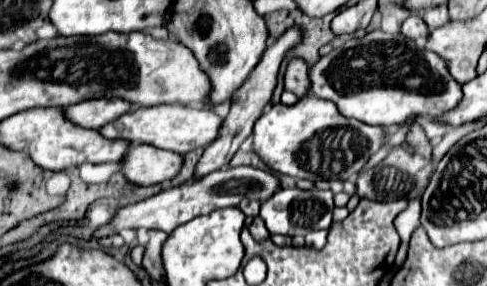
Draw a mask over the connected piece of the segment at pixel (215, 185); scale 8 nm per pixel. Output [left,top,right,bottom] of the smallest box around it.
[96,167,278,237]

